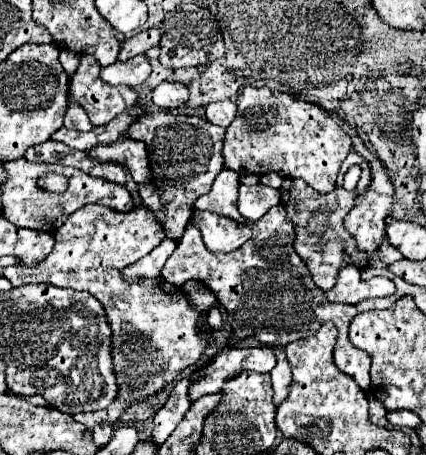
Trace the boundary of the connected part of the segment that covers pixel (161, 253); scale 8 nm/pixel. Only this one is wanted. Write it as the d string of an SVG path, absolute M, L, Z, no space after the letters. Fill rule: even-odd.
M165 239L157 249L153 249L149 255L141 257L137 263L129 265L123 269L123 277L127 281L139 281L139 279L145 279L145 277L159 277L161 275L161 269L167 261L167 257L175 251L177 247L177 241L171 241L171 239Z

